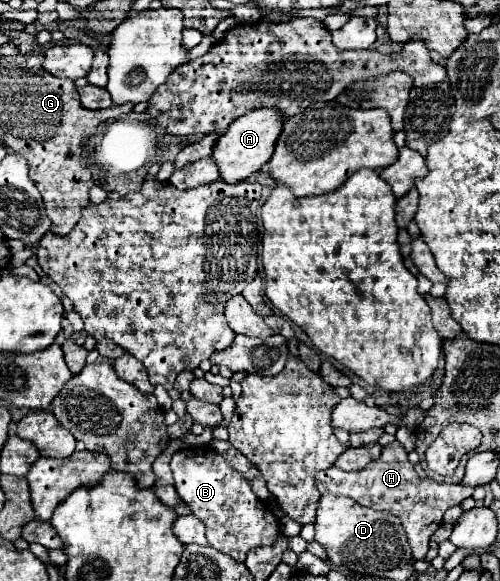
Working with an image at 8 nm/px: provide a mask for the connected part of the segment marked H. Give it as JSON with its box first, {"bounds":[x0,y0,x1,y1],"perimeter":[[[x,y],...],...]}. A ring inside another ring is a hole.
{"bounds":[314,441,474,561],"perimeter":[[[398,441],[382,447],[382,457],[374,459],[358,473],[346,473],[346,471],[340,471],[338,467],[328,467],[324,471],[318,471],[314,481],[320,493],[342,493],[342,495],[352,497],[360,505],[398,515],[408,533],[412,553],[420,561],[426,559],[430,537],[442,525],[442,517],[446,509],[460,505],[464,499],[472,497],[474,493],[474,487],[468,487],[468,485],[460,485],[460,483],[446,485],[430,477],[418,477],[414,471],[414,465],[408,461],[408,451]]]}

